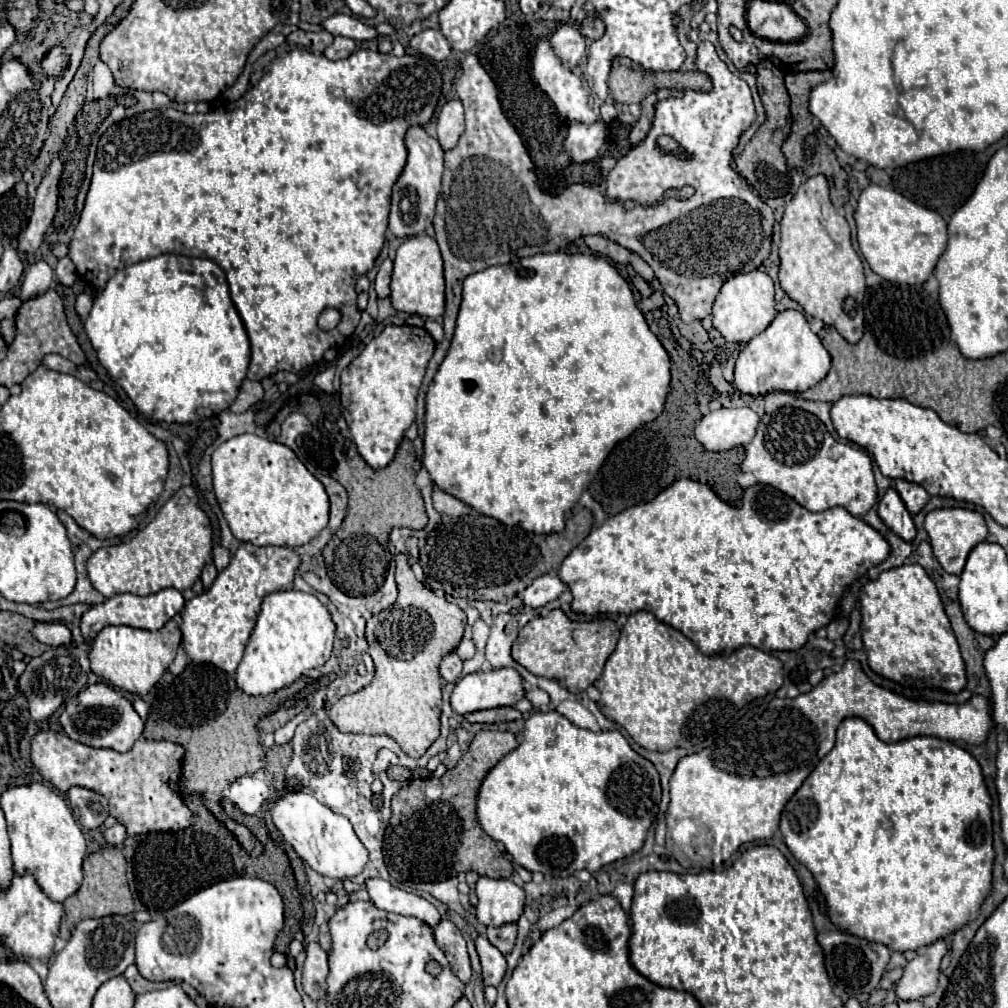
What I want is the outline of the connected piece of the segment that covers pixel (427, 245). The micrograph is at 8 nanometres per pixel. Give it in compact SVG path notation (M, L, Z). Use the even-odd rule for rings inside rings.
M428 234L408 238L396 252L392 274L392 306L406 314L418 314L422 318L438 318L444 312L444 266L436 240Z

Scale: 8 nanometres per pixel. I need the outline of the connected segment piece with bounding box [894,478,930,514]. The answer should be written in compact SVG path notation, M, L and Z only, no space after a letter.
M900 478L900 480L894 480L894 488L898 490L898 494L904 500L910 514L920 512L930 500L930 494L916 482L908 482L908 480Z

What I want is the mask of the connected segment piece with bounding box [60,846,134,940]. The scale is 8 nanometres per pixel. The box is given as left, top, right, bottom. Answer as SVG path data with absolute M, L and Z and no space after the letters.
M114 846L100 848L84 860L84 882L82 888L64 902L64 920L60 926L60 936L70 938L74 926L86 918L102 918L112 914L132 914L134 900L126 884L126 858Z

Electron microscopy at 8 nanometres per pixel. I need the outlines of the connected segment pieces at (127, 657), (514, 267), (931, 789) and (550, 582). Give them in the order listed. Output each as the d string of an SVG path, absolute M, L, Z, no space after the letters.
M170 620L168 626L164 626L158 632L138 630L130 626L106 626L94 638L90 648L92 672L130 694L144 696L156 686L156 682L172 664L178 644L180 644L180 628L174 620Z
M591 252L534 254L504 266L490 266L474 272L464 280L462 304L456 322L456 332L444 362L440 364L428 394L426 394L426 436L424 436L424 466L428 468L434 484L474 510L492 516L508 526L518 526L528 532L552 534L562 532L566 512L578 502L584 484L588 484L602 462L616 446L628 438L638 426L652 422L662 410L670 392L670 356L662 348L656 334L650 332L644 314L636 306L630 284L604 256Z
M846 718L838 726L834 748L820 760L820 764L812 770L812 774L804 780L804 784L796 790L796 794L788 800L782 812L780 832L794 858L814 874L822 894L826 896L828 916L836 926L860 938L880 942L892 950L906 952L906 950L916 950L920 946L928 946L940 938L946 938L948 934L966 926L970 920L974 920L980 914L980 906L992 888L992 868L994 868L990 804L992 800L986 790L980 764L964 748L940 740L936 736L914 736L888 744L876 736L874 728L866 720Z
M548 572L546 576L540 576L538 580L534 580L534 584L530 588L526 588L520 596L522 596L524 604L528 604L532 608L540 608L540 606L556 600L564 590L566 590L566 584L558 578L558 574Z

